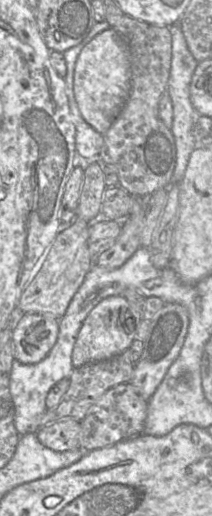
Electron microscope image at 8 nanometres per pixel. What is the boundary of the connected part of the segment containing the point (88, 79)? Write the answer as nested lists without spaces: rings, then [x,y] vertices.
[[[113,29],[97,34],[80,52],[74,69],[73,90],[84,120],[104,135],[125,106],[131,91],[131,62],[125,41]]]

